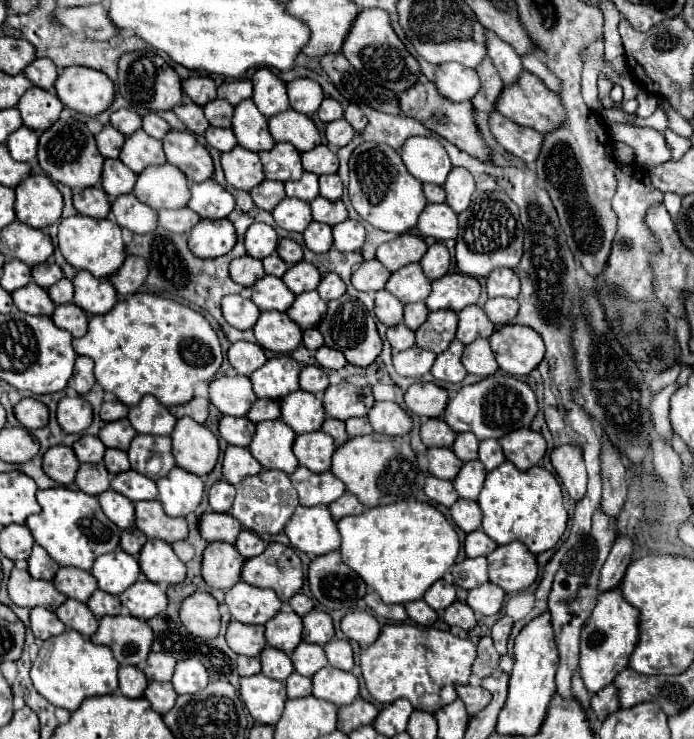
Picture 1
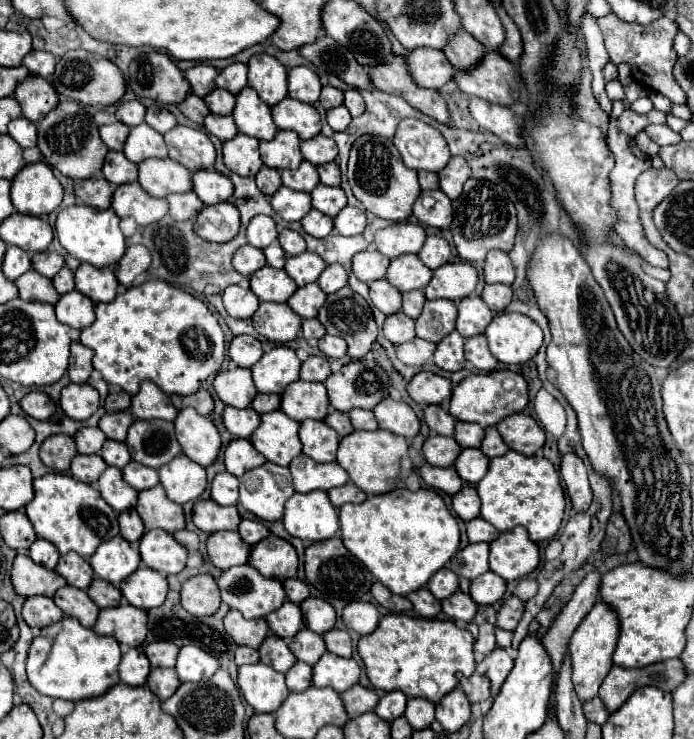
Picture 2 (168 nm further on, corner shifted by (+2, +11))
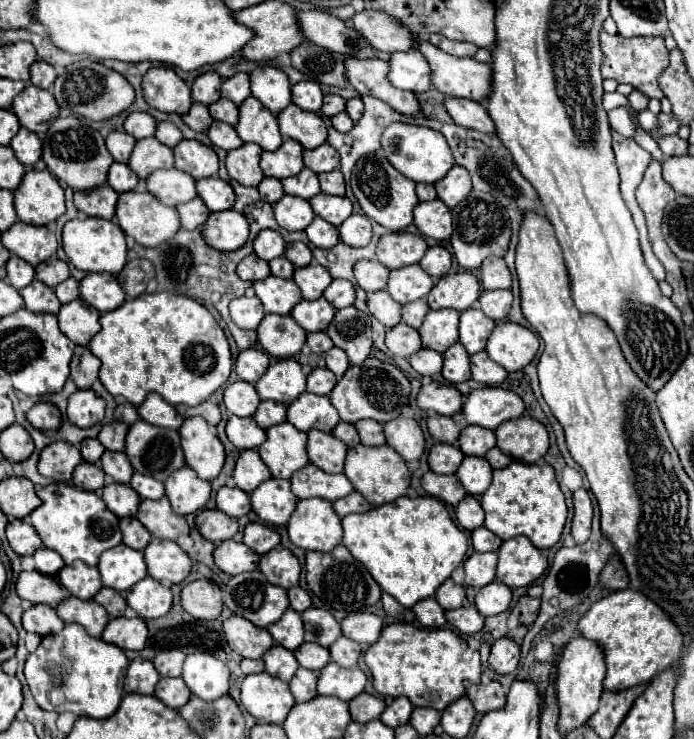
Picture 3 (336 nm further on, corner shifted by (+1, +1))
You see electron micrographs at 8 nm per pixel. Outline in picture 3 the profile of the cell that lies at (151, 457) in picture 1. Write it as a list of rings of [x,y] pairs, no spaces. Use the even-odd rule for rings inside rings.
[[[139,419],[129,427],[125,449],[135,471],[165,481],[173,471],[185,465],[179,433],[161,429]]]

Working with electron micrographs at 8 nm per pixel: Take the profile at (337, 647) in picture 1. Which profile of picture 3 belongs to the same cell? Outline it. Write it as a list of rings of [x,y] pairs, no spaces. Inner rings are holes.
[[[341,635],[331,647],[331,659],[341,665],[341,667],[355,667],[359,661],[359,653],[361,653],[361,645],[355,643],[353,639]]]

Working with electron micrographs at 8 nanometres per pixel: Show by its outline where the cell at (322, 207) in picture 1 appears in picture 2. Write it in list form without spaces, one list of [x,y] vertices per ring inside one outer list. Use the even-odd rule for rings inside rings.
[[[318,183],[310,195],[312,195],[312,205],[318,211],[326,213],[328,217],[336,217],[346,207],[346,195],[340,187],[326,187]]]

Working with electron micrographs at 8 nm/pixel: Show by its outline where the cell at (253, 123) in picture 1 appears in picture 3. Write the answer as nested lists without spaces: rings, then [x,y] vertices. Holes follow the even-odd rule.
[[[247,97],[239,107],[239,123],[235,129],[243,141],[257,143],[265,151],[273,151],[283,143],[277,127],[277,117],[255,97]]]

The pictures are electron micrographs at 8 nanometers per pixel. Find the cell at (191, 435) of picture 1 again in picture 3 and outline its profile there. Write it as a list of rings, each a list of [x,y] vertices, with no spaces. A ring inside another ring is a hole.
[[[201,417],[185,419],[179,433],[187,465],[193,467],[201,479],[213,481],[225,465],[225,449],[219,437]]]

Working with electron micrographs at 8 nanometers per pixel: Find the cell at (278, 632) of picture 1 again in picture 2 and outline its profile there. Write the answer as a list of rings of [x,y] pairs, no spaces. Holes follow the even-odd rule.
[[[284,601],[282,607],[274,613],[268,613],[266,615],[266,621],[270,625],[270,631],[282,639],[290,639],[302,625],[302,613],[300,613],[300,607],[292,601]]]

